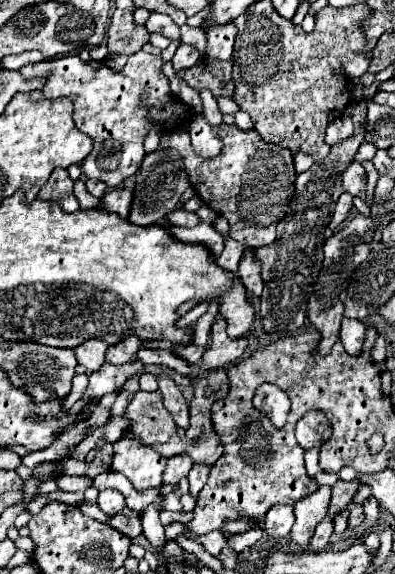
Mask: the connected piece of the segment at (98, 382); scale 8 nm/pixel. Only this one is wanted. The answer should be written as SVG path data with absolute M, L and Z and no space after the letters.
M136 360L132 364L120 364L120 366L104 362L100 366L100 370L90 374L90 384L88 384L88 390L84 394L84 400L110 394L110 392L114 392L114 388L122 386L132 374L141 375L142 373L143 364L140 360Z

